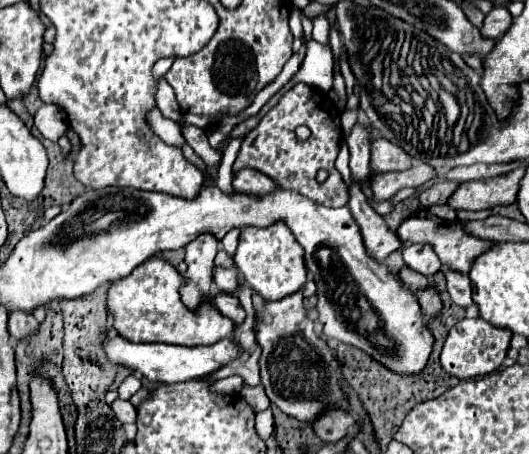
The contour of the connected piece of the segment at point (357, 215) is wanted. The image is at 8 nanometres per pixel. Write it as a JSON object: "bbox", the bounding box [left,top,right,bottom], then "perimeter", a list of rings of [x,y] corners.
{"bbox":[348,182,404,260],"perimeter":[[[358,182],[350,186],[350,194],[352,196],[350,196],[348,206],[352,210],[354,220],[358,222],[360,230],[362,230],[362,238],[364,238],[368,254],[372,254],[376,260],[384,260],[388,254],[402,248],[404,242],[398,238],[396,232],[392,232],[388,228],[384,218],[370,208]]]}

